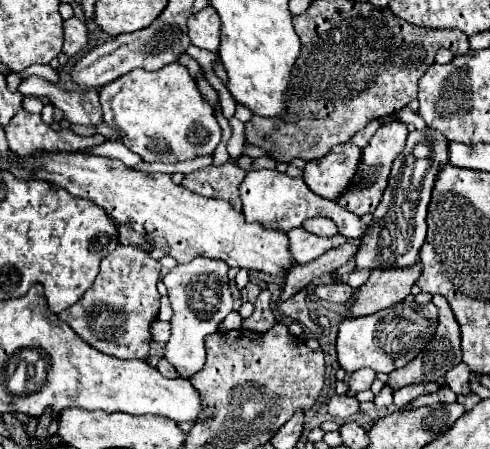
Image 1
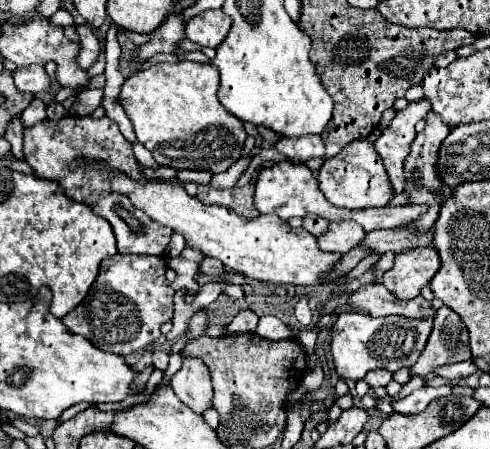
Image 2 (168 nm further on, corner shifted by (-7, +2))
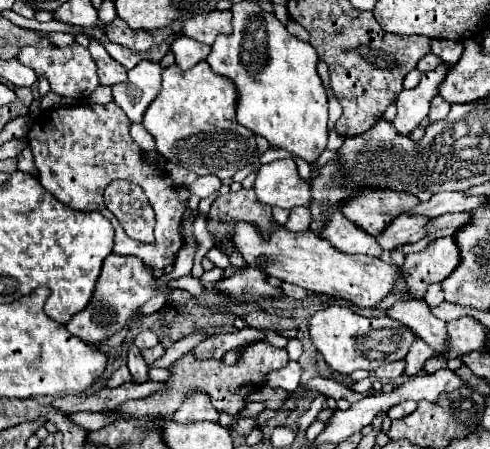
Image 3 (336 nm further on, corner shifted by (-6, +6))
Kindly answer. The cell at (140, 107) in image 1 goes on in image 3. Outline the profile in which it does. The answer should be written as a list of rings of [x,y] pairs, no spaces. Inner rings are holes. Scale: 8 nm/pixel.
[[[200,62],[190,70],[180,70],[176,64],[172,64],[170,68],[162,70],[162,92],[146,110],[142,124],[154,136],[156,148],[166,160],[176,162],[178,166],[196,172],[198,176],[214,174],[224,180],[232,178],[238,170],[242,170],[256,152],[254,134],[236,122],[236,102],[238,92],[234,82],[212,72],[208,62]]]

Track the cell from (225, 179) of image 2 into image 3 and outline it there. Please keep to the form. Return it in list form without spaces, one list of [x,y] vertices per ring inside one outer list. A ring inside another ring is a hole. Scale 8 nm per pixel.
[[[202,176],[202,178],[196,178],[188,186],[188,190],[190,190],[190,194],[196,194],[202,200],[202,198],[208,198],[210,194],[220,190],[220,180],[214,178],[214,176]]]

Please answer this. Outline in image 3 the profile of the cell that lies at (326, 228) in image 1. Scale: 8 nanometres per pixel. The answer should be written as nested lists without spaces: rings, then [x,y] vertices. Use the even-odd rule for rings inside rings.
[[[294,208],[290,210],[290,216],[288,216],[288,222],[286,222],[286,228],[290,232],[304,232],[308,230],[312,218],[310,218],[310,210],[308,208]]]

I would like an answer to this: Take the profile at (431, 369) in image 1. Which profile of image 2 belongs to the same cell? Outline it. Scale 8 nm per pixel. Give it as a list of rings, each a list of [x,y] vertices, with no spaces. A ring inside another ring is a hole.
[[[441,306],[435,314],[433,332],[427,340],[423,354],[411,368],[411,376],[427,376],[435,368],[445,364],[455,364],[471,358],[469,334],[461,318],[447,306]]]

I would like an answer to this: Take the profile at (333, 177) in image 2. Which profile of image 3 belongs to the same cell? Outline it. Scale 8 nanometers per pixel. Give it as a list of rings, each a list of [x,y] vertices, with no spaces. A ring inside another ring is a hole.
[[[362,190],[358,196],[354,196],[350,202],[342,204],[342,214],[354,222],[358,228],[362,228],[364,232],[368,232],[370,236],[380,236],[384,232],[384,228],[398,218],[402,212],[418,206],[418,198],[414,194],[408,192],[394,192],[394,190]]]

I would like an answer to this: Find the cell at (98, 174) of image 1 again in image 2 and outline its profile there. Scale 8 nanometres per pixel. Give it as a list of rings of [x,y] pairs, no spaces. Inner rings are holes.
[[[119,170],[109,174],[109,184],[113,192],[125,194],[131,204],[143,210],[153,222],[169,226],[171,230],[185,236],[187,246],[197,248],[209,258],[217,258],[231,272],[239,272],[247,278],[273,284],[321,284],[325,282],[331,266],[341,258],[341,254],[323,252],[317,246],[317,238],[303,228],[293,228],[279,220],[275,214],[265,214],[257,218],[243,218],[231,208],[203,204],[199,198],[189,196],[181,184],[171,184],[165,180],[133,180]]]

